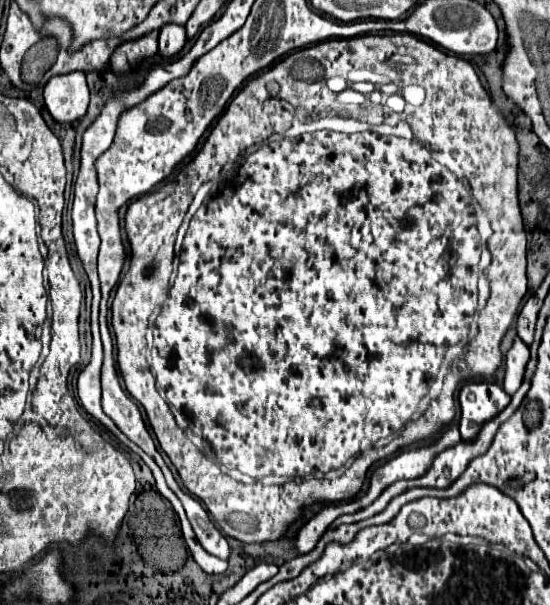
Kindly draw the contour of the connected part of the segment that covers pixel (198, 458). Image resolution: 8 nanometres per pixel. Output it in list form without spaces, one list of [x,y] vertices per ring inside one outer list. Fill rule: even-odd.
[[[392,33],[392,34],[366,34],[366,36],[358,36],[358,38],[350,38],[350,40],[346,40],[346,38],[336,38],[336,40],[326,40],[326,42],[320,42],[320,44],[316,44],[316,46],[310,46],[310,48],[304,48],[304,50],[298,50],[298,52],[294,52],[294,54],[290,54],[290,56],[286,56],[286,58],[284,58],[284,60],[282,60],[282,62],[278,62],[278,64],[276,64],[276,66],[274,66],[274,68],[270,68],[270,70],[268,70],[268,72],[264,72],[264,74],[260,74],[260,76],[258,76],[258,78],[254,78],[254,80],[252,80],[252,82],[250,82],[250,84],[248,84],[248,86],[244,86],[244,90],[240,90],[240,94],[238,94],[238,96],[236,96],[236,98],[234,98],[234,100],[232,100],[232,102],[230,102],[230,106],[228,106],[228,108],[226,108],[226,112],[224,112],[224,114],[222,114],[222,116],[220,116],[220,118],[218,118],[218,122],[216,122],[216,126],[214,126],[214,128],[212,128],[212,132],[210,132],[210,136],[208,136],[208,140],[206,140],[206,144],[204,144],[204,146],[202,146],[202,150],[200,150],[200,152],[198,152],[198,154],[196,154],[196,156],[194,156],[194,158],[204,158],[204,160],[194,160],[194,162],[190,162],[190,164],[188,164],[188,166],[184,166],[184,168],[182,168],[182,170],[180,170],[180,172],[178,172],[178,176],[176,176],[176,178],[174,178],[174,180],[172,180],[172,182],[166,182],[166,184],[164,184],[164,186],[162,186],[162,188],[160,188],[160,190],[156,190],[156,192],[154,192],[154,194],[144,194],[144,196],[140,196],[140,198],[138,198],[138,200],[134,200],[134,202],[132,202],[132,204],[130,204],[130,208],[128,208],[128,212],[126,212],[126,232],[128,232],[128,240],[130,240],[130,250],[132,250],[132,258],[130,258],[130,270],[128,270],[128,272],[126,272],[126,274],[124,274],[124,278],[122,278],[122,280],[120,280],[120,286],[118,286],[118,290],[116,290],[116,298],[114,298],[114,304],[112,304],[112,328],[114,328],[114,334],[116,334],[116,350],[118,350],[118,370],[120,370],[120,374],[122,374],[122,378],[124,378],[124,384],[126,384],[126,390],[128,390],[128,392],[130,392],[130,394],[132,394],[132,398],[134,398],[134,400],[138,400],[138,402],[140,402],[140,404],[142,404],[142,406],[144,406],[144,410],[146,410],[146,414],[148,414],[148,420],[150,420],[150,426],[152,426],[152,430],[154,430],[154,434],[156,434],[156,438],[158,438],[158,442],[160,442],[160,446],[162,446],[162,450],[164,450],[164,452],[166,452],[166,456],[168,456],[168,458],[170,458],[170,460],[172,460],[172,464],[174,464],[174,466],[176,466],[176,470],[178,470],[178,474],[180,474],[180,478],[182,478],[182,482],[184,482],[184,486],[186,486],[186,488],[188,488],[188,492],[190,492],[190,494],[194,494],[194,496],[196,496],[196,498],[200,498],[200,500],[202,500],[202,502],[204,502],[204,506],[206,506],[206,508],[208,508],[208,512],[210,512],[210,514],[212,514],[212,518],[214,518],[214,520],[216,520],[216,524],[218,524],[218,528],[220,528],[220,530],[222,530],[222,532],[224,532],[224,534],[226,534],[226,536],[232,536],[232,538],[236,538],[236,540],[240,540],[240,542],[244,542],[244,544],[252,544],[252,542],[258,542],[258,544],[260,544],[260,542],[270,542],[270,540],[278,540],[278,538],[282,538],[282,536],[286,536],[286,532],[288,532],[288,528],[290,528],[290,524],[294,524],[294,522],[298,522],[298,520],[300,520],[300,518],[302,518],[302,512],[304,512],[304,508],[308,508],[308,506],[312,506],[312,504],[318,504],[318,503],[327,503],[327,504],[328,504],[328,503],[338,503],[338,502],[342,502],[342,500],[350,500],[350,498],[354,498],[354,497],[356,497],[356,496],[357,496],[357,495],[358,495],[358,494],[359,494],[359,493],[360,493],[360,490],[362,490],[362,486],[364,486],[364,482],[366,482],[366,474],[368,474],[368,470],[370,470],[370,468],[372,468],[372,466],[374,466],[374,464],[376,464],[376,462],[378,462],[378,460],[382,460],[382,458],[380,458],[380,456],[390,456],[390,454],[394,454],[394,452],[396,452],[396,450],[400,450],[400,448],[402,448],[402,446],[410,446],[410,444],[414,444],[414,442],[418,442],[418,440],[424,440],[424,438],[430,438],[430,436],[432,436],[432,434],[436,434],[436,432],[440,432],[440,430],[442,430],[442,428],[446,428],[446,426],[448,426],[448,424],[450,424],[450,422],[452,422],[452,420],[454,420],[454,416],[456,416],[456,406],[454,406],[454,390],[456,390],[456,388],[458,388],[458,384],[460,384],[460,382],[464,382],[464,380],[468,380],[468,378],[474,378],[474,376],[494,376],[494,374],[496,374],[496,370],[498,370],[498,368],[500,368],[500,366],[502,366],[502,360],[504,360],[504,358],[502,358],[502,352],[500,352],[500,342],[502,342],[502,338],[504,338],[504,334],[506,334],[506,332],[508,332],[508,328],[510,328],[510,324],[512,324],[512,322],[514,322],[514,318],[516,318],[516,316],[518,316],[518,308],[520,308],[520,302],[522,302],[522,298],[524,298],[524,294],[526,294],[526,290],[528,290],[528,288],[526,288],[526,234],[524,234],[524,226],[522,226],[522,216],[520,216],[520,208],[518,208],[518,190],[516,190],[516,176],[518,176],[518,142],[516,142],[516,136],[514,136],[514,132],[512,132],[512,128],[510,128],[510,126],[508,126],[508,124],[506,124],[506,120],[504,120],[504,116],[502,116],[502,114],[500,114],[500,110],[498,110],[498,108],[496,108],[496,106],[494,106],[494,102],[492,102],[492,100],[490,100],[490,96],[488,96],[488,92],[486,92],[486,90],[484,90],[484,88],[482,88],[482,84],[480,84],[480,78],[478,78],[478,74],[476,74],[476,70],[474,70],[474,68],[472,68],[472,64],[470,64],[470,62],[468,62],[468,60],[464,60],[464,58],[460,58],[460,56],[456,56],[456,54],[448,54],[448,52],[444,52],[444,50],[440,50],[440,48],[436,48],[436,46],[434,46],[434,44],[430,44],[430,42],[424,42],[424,40],[420,40],[420,38],[416,38],[416,36],[415,36],[415,35],[413,35],[413,34],[411,34],[411,35],[410,35],[410,34],[408,34],[408,33]],[[302,58],[312,58],[312,60],[316,60],[316,62],[318,62],[318,64],[320,64],[320,66],[322,66],[322,68],[316,68],[316,66],[314,66],[314,62],[302,62]],[[340,92],[358,92],[358,96],[356,96],[356,94],[354,94],[354,98],[352,98],[352,102],[348,102],[348,104],[342,104],[342,100],[338,100],[338,99],[337,99],[337,95],[338,95],[338,94],[339,94],[339,93],[340,93]],[[187,228],[188,228],[188,232],[186,232],[186,236],[184,236],[184,244],[182,244],[182,250],[180,250],[180,266],[178,266],[178,276],[176,276],[176,280],[174,280],[174,284],[172,284],[172,288],[170,288],[170,274],[172,274],[172,270],[174,270],[174,240],[176,240],[176,232],[178,232],[178,231],[186,231],[186,230],[187,230]],[[483,259],[488,259],[488,264],[487,264],[487,265],[485,265],[485,266],[484,266],[484,267],[483,267],[483,268],[484,268],[484,270],[483,270],[483,275],[484,275],[484,277],[485,277],[485,279],[486,279],[486,281],[487,281],[487,283],[488,283],[488,291],[489,291],[489,295],[490,295],[490,298],[489,298],[489,295],[488,295],[488,299],[487,299],[487,301],[488,301],[488,304],[487,304],[487,301],[486,301],[486,302],[485,302],[485,301],[484,301],[484,302],[482,302],[482,300],[478,300],[478,290],[479,290],[479,287],[480,287],[480,286],[478,286],[478,281],[479,281],[479,273],[480,273],[480,270],[479,270],[479,263],[481,263],[481,261],[483,261]],[[475,336],[476,336],[476,340],[472,340],[472,342],[470,342],[470,346],[468,346],[468,354],[466,354],[466,358],[462,358],[462,360],[454,360],[454,364],[452,364],[452,372],[450,372],[450,374],[448,374],[448,380],[444,380],[444,390],[442,390],[442,396],[440,396],[440,400],[438,400],[438,402],[434,402],[434,404],[432,404],[432,406],[430,406],[430,410],[428,410],[428,412],[426,412],[426,416],[422,416],[422,418],[418,418],[418,420],[412,420],[412,414],[414,414],[414,412],[416,412],[416,408],[418,408],[418,404],[420,404],[420,400],[422,400],[422,396],[426,396],[426,392],[428,392],[428,388],[430,388],[430,384],[432,384],[432,382],[434,382],[434,378],[436,378],[436,372],[438,372],[438,370],[440,370],[440,364],[442,364],[442,360],[444,360],[444,354],[446,354],[446,350],[448,350],[448,344],[450,344],[450,342],[452,342],[452,344],[458,344],[458,342],[462,342],[462,341],[467,341],[467,342],[469,342],[469,341],[470,341],[470,340],[471,340],[471,339],[472,339],[472,338],[474,338],[474,337],[475,337]],[[362,406],[368,406],[368,408],[372,408],[372,410],[370,410],[370,412],[352,412],[352,408],[362,408]],[[385,438],[389,438],[389,442],[388,442],[388,443],[387,443],[387,444],[386,444],[386,445],[384,445],[384,446],[380,446],[380,443],[381,443],[381,442],[380,442],[380,441],[381,441],[381,440],[383,440],[383,439],[385,439]]]

